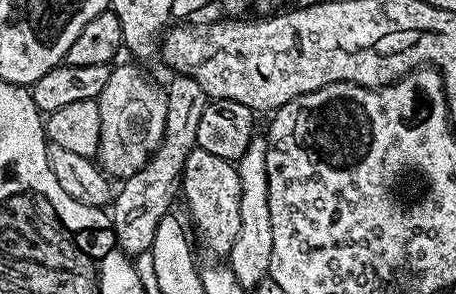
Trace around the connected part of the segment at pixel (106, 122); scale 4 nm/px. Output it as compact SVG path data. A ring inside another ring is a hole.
M116 64L112 68L109 83L105 83L105 91L101 91L101 95L97 98L99 107L99 152L97 161L103 172L111 179L116 179L115 177L126 179L142 171L145 163L149 163L149 159L159 150L159 145L163 141L163 132L165 131L166 92L160 87L158 89L139 70L142 68L138 64L130 64Z

